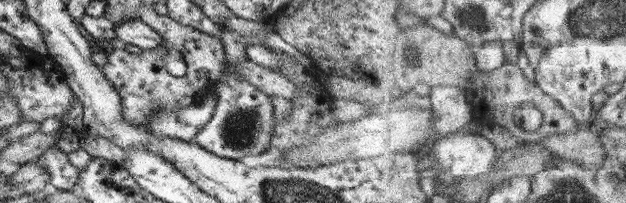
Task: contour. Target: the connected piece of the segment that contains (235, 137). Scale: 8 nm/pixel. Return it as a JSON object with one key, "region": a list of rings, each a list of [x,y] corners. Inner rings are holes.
{"region":[[[221,25],[218,27],[222,31],[225,65],[229,72],[224,73],[221,79],[213,84],[212,88],[216,91],[217,97],[216,106],[206,125],[196,133],[192,141],[202,149],[226,159],[238,160],[248,155],[260,155],[269,144],[268,140],[276,121],[272,102],[270,97],[237,74],[237,69],[245,63],[244,45],[255,44],[257,41],[253,41],[253,37],[244,37]]]}

